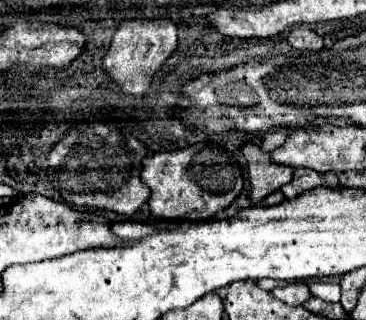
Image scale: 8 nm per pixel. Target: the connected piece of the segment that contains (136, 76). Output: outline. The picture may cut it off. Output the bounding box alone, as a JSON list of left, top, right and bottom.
[103,19,177,97]

